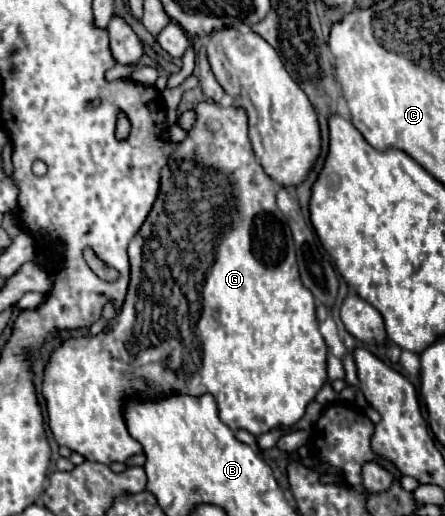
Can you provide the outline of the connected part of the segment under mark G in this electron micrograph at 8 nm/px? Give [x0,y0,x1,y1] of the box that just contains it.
[42,102,326,464]

